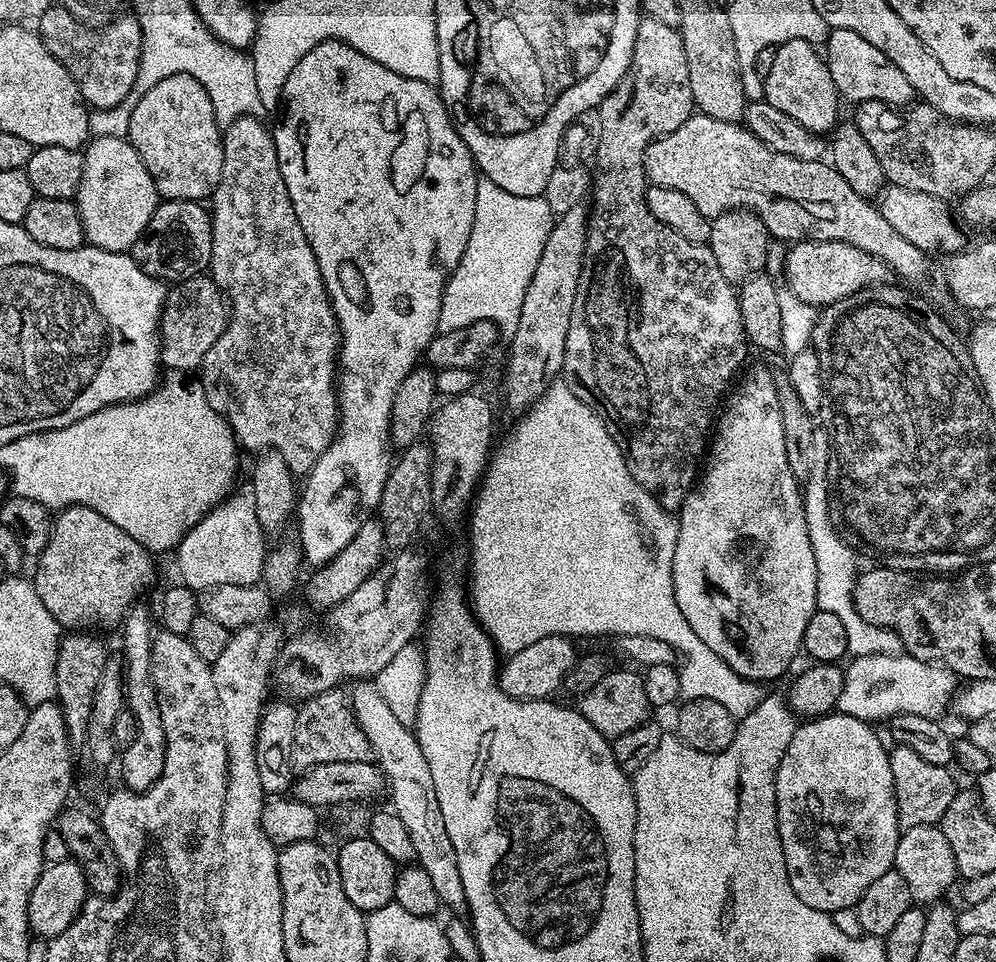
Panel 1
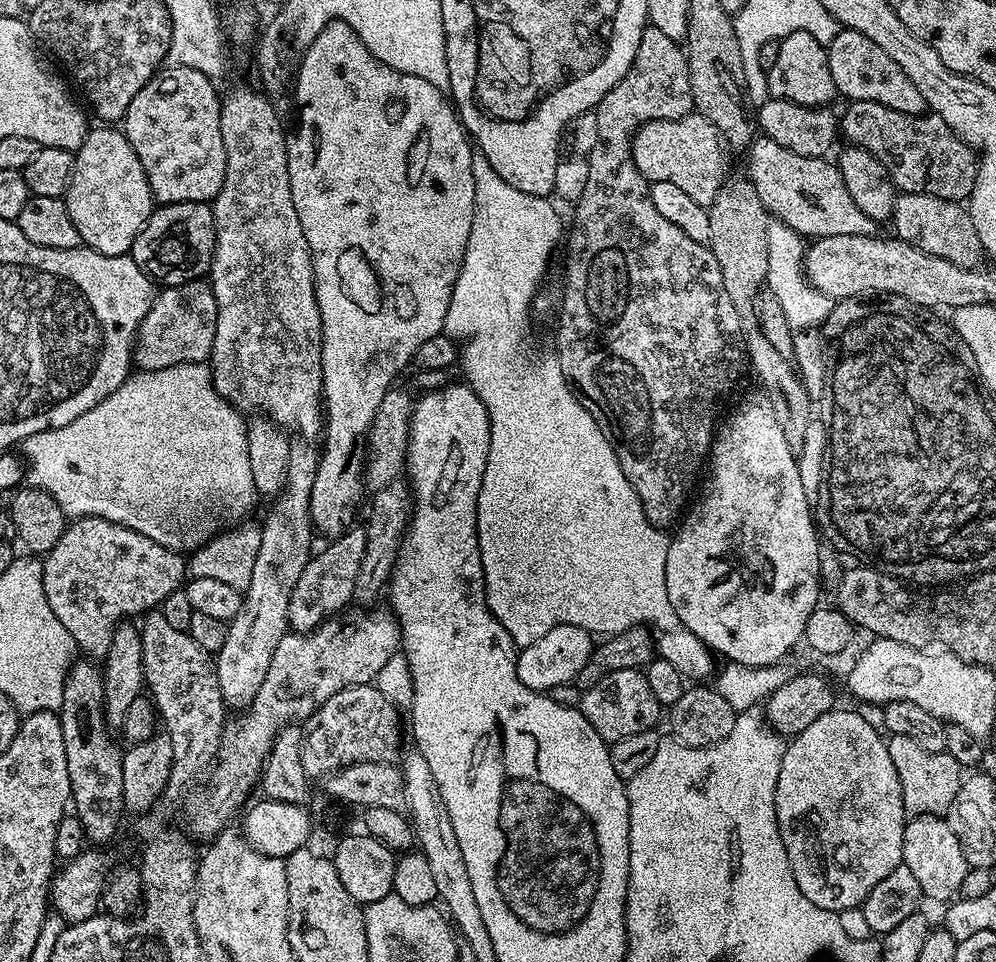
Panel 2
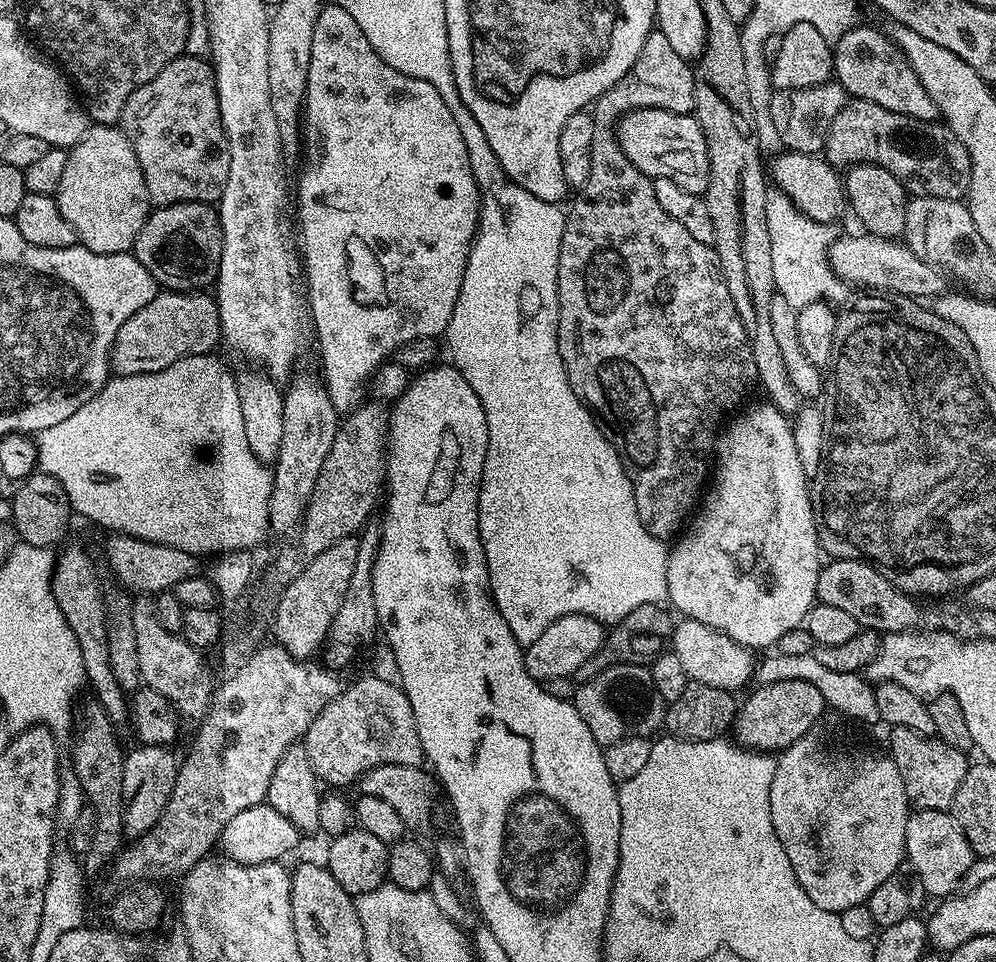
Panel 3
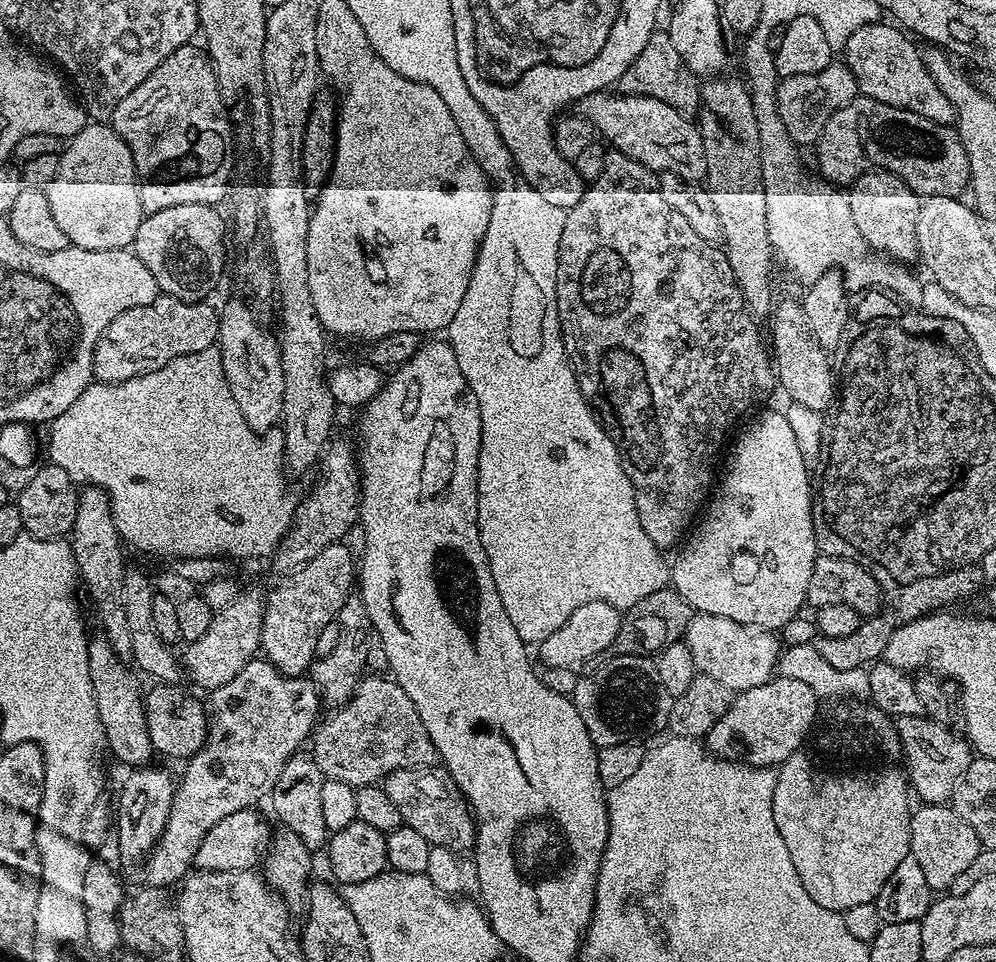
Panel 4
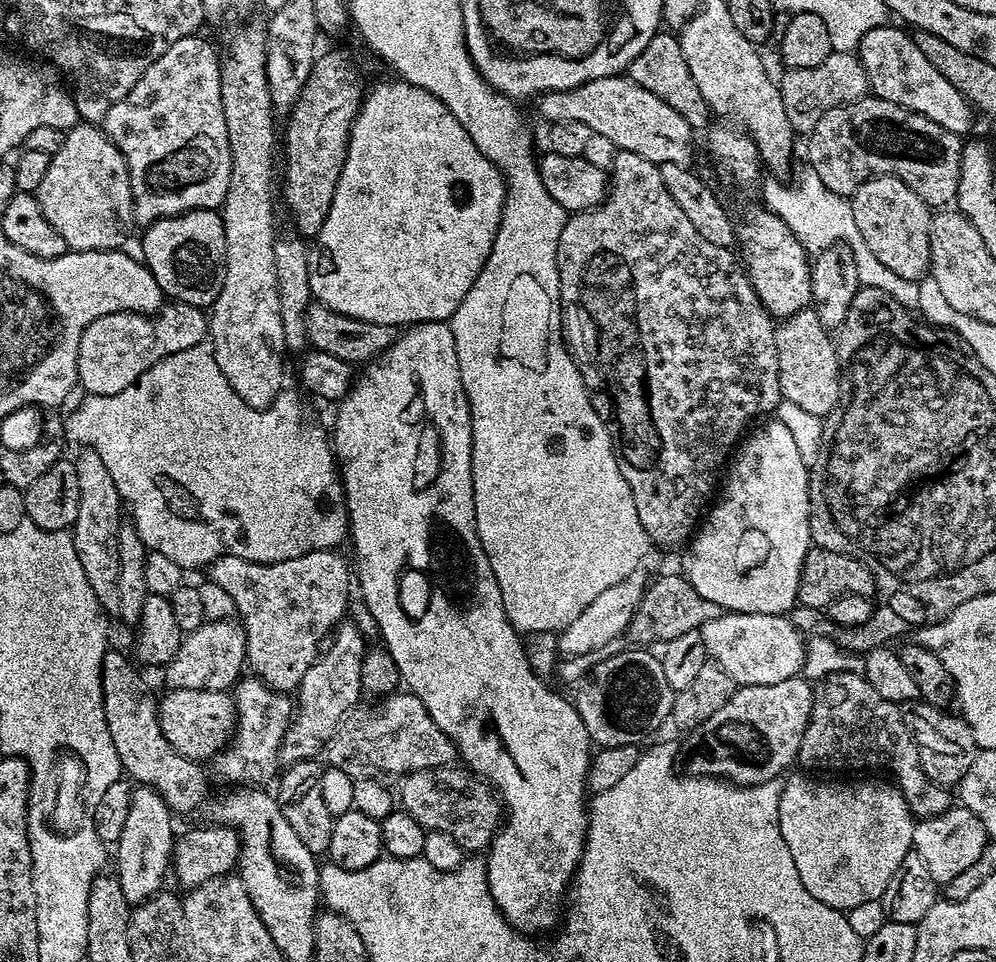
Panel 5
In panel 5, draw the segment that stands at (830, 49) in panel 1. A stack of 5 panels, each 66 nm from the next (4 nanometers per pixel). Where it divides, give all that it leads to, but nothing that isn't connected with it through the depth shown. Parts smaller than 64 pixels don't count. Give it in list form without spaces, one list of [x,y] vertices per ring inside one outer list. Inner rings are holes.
[[[892,27],[870,30],[870,34],[862,38],[858,49],[871,95],[922,114],[930,118],[930,122],[938,122],[942,130],[950,130],[955,136],[963,137],[964,132],[972,128],[973,106],[951,82],[946,82],[946,78],[942,78],[942,74],[934,70],[933,64],[922,54],[922,50],[918,50],[915,39],[903,32],[903,27]]]

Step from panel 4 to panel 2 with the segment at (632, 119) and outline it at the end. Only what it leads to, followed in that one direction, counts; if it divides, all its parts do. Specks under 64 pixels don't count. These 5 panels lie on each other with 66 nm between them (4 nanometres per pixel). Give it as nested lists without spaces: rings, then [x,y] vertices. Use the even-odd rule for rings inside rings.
[[[689,114],[677,120],[646,122],[632,138],[634,166],[638,166],[645,180],[670,182],[690,194],[694,202],[705,206],[711,206],[729,175],[724,152],[726,148],[720,139],[720,131],[699,114]]]

